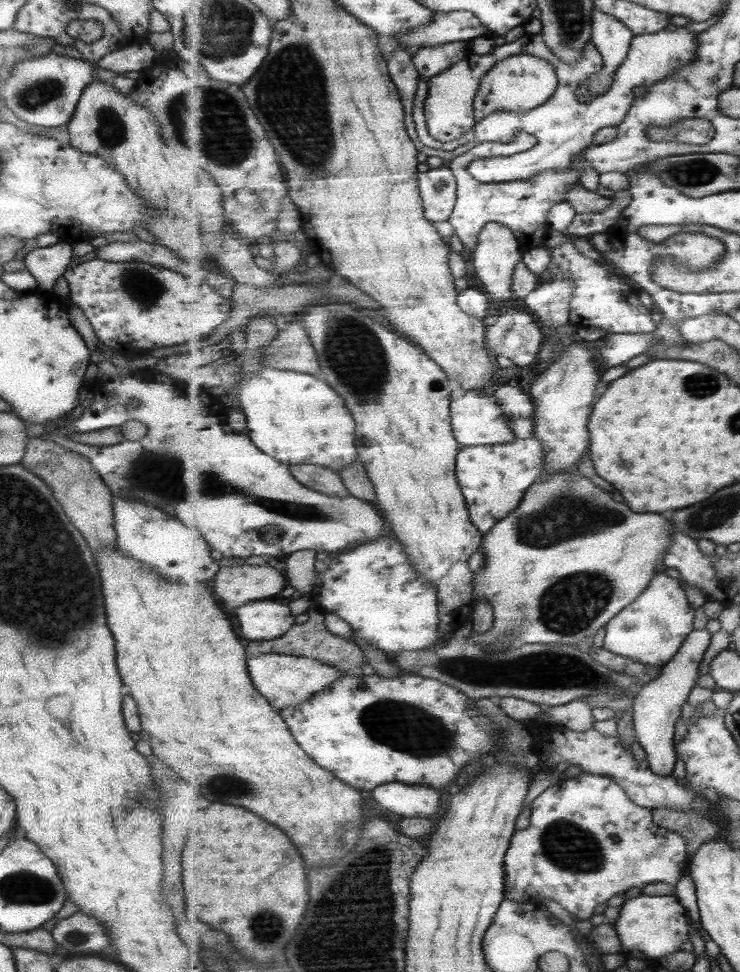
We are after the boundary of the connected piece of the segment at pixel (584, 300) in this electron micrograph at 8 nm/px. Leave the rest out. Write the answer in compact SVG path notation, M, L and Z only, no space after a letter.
M569 241L556 245L555 247L548 248L552 254L552 261L550 262L548 272L542 277L542 280L552 281L553 279L573 279L576 289L571 299L571 312L570 323L577 327L583 326L584 328L592 325L605 330L607 333L627 333L627 334L649 334L649 332L655 332L657 330L657 324L651 320L651 309L645 308L643 304L638 301L637 297L640 292L640 288L637 284L626 284L623 279L613 272L609 272L607 268L595 261L594 259L583 256L577 248Z

